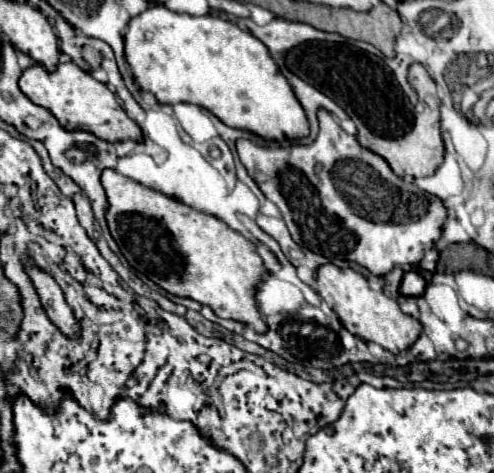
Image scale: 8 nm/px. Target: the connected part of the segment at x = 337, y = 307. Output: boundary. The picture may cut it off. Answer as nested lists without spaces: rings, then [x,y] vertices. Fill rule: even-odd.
[[[334,264],[320,266],[316,276],[316,292],[338,314],[338,318],[342,320],[348,332],[360,336],[366,342],[376,342],[384,350],[390,350],[392,354],[408,350],[422,332],[422,324],[416,318],[404,314],[396,300],[388,298],[382,292],[374,292],[368,286],[368,280],[352,268],[342,270]]]

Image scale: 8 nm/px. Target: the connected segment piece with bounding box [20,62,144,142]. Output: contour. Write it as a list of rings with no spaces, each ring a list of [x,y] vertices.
[[[74,62],[58,64],[54,72],[46,72],[40,64],[30,66],[20,78],[20,90],[28,100],[46,108],[60,122],[64,130],[84,130],[106,142],[124,142],[124,140],[142,142],[144,140],[140,126],[128,118],[116,94],[110,92],[106,84],[94,80],[88,72],[80,70]]]

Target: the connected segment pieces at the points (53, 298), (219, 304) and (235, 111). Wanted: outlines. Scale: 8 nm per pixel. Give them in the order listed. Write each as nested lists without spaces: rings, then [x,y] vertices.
[[[34,264],[26,266],[26,274],[30,276],[30,280],[32,280],[32,284],[34,284],[36,292],[38,292],[40,302],[42,302],[48,318],[60,330],[64,330],[66,336],[72,338],[72,334],[78,334],[78,330],[76,330],[76,318],[74,318],[70,306],[64,302],[64,294],[60,290],[60,286],[56,284],[56,280],[48,272],[40,270]]]
[[[116,170],[102,172],[102,186],[110,202],[106,214],[110,234],[136,272],[148,276],[168,294],[210,306],[218,318],[250,324],[258,334],[268,330],[256,304],[258,284],[268,270],[254,242],[234,232],[222,220],[144,188]]]
[[[156,4],[130,20],[128,32],[124,36],[124,54],[140,88],[154,94],[160,104],[188,102],[204,106],[226,126],[248,130],[272,142],[306,138],[310,132],[310,124],[302,104],[298,102],[290,82],[280,72],[278,64],[270,56],[264,42],[260,42],[246,30],[240,30],[236,24],[228,20],[222,20],[212,14],[208,16],[176,14],[162,4]]]

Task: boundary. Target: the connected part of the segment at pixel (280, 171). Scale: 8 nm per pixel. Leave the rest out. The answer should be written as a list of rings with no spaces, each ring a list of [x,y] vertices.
[[[326,110],[318,112],[318,120],[320,134],[310,146],[286,144],[264,148],[252,144],[250,140],[236,142],[240,162],[246,166],[250,178],[260,186],[264,196],[280,208],[292,240],[302,248],[326,256],[328,260],[338,258],[356,262],[368,268],[374,276],[386,276],[394,266],[418,264],[424,258],[424,252],[434,248],[442,236],[442,226],[448,216],[442,200],[398,178],[384,158],[362,148],[358,140],[346,134]]]

